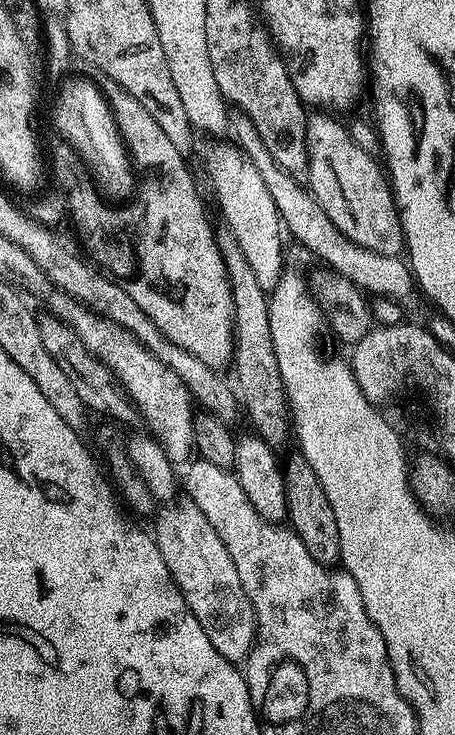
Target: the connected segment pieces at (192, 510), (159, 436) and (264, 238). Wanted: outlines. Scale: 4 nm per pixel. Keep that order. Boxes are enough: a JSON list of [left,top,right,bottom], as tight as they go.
[[154,496,256,662],[51,293,194,464],[204,144,284,294]]

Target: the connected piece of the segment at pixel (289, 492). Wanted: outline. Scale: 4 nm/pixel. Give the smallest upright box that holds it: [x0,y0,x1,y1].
[282,454,340,566]

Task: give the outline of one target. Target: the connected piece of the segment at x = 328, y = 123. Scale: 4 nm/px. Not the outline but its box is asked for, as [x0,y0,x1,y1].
[306,112,405,256]

